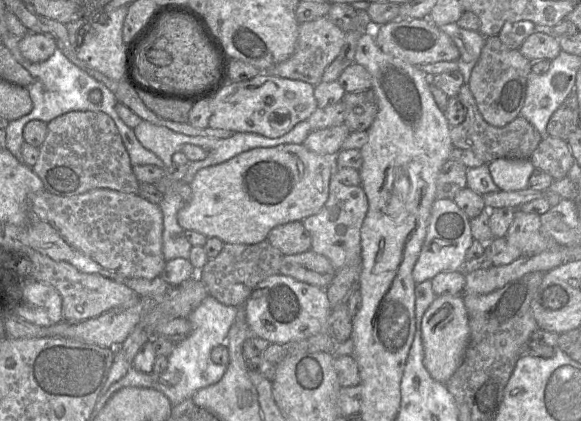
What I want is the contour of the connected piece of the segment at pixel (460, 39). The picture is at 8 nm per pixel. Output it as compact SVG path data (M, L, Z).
M457 23L438 26L441 31L448 34L460 51L457 60L463 82L468 85L473 67L479 59L485 43L485 37L479 31L463 29Z

